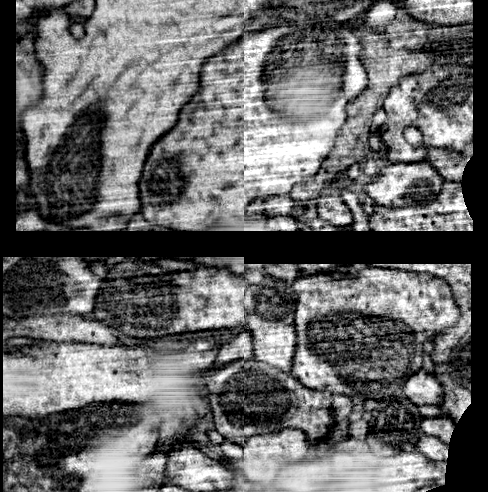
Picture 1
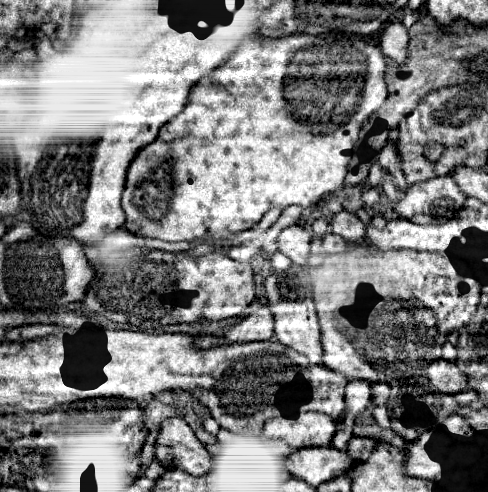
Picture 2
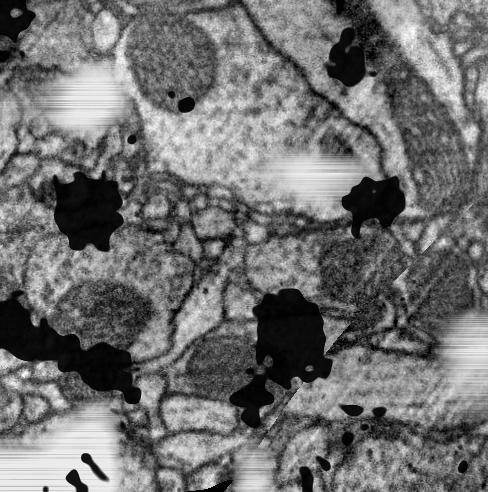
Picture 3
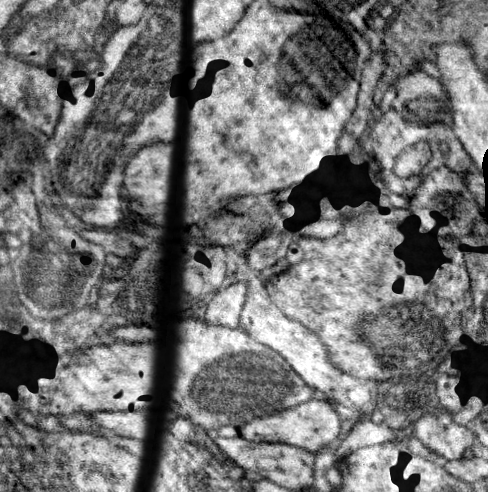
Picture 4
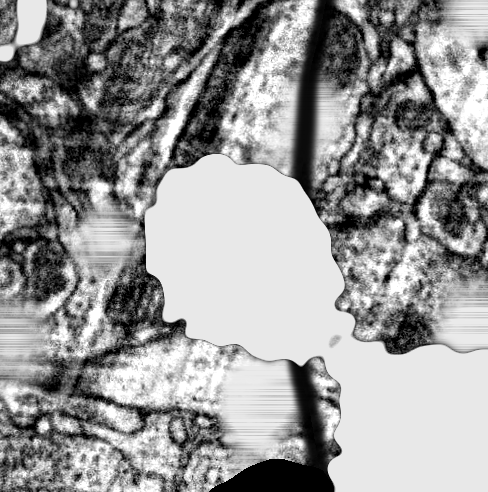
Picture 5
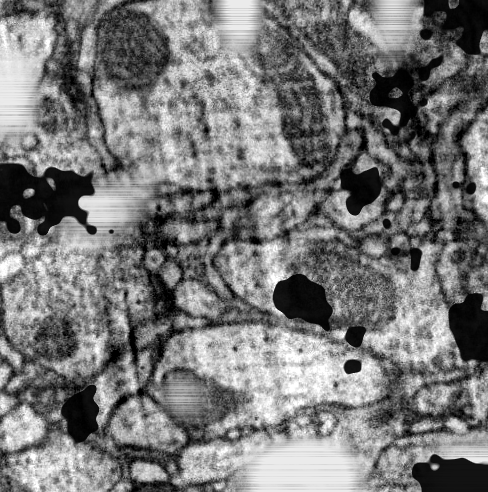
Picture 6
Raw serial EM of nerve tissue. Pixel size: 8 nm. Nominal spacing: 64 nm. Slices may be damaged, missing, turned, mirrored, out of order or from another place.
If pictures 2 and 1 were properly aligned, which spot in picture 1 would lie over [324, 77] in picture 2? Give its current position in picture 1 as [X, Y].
[308, 61]

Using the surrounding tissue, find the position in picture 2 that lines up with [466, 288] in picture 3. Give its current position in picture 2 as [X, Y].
[7, 271]

